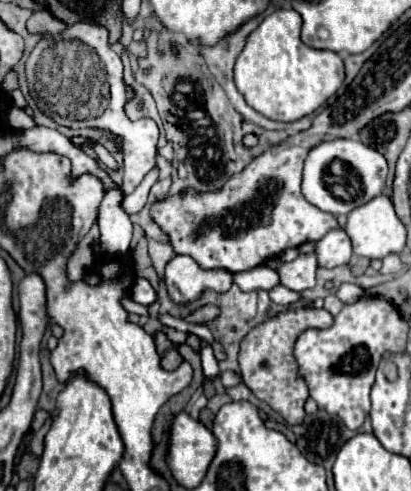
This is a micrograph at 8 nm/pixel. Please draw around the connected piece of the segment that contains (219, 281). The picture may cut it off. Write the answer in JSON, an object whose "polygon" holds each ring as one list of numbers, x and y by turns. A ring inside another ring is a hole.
{"polygon":[[175,255,165,265,165,285,169,289,169,297,177,303,187,303,197,299,205,289,213,291,229,291,233,283,233,275,225,273,225,269,201,269,193,257]]}

